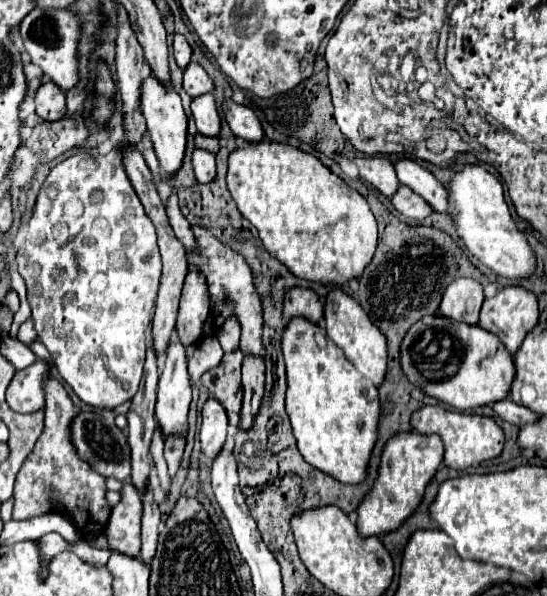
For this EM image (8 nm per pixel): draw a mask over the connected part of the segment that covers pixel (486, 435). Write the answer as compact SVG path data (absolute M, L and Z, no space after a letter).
M425 405L411 415L411 429L423 435L431 435L431 433L439 435L445 445L443 463L455 471L461 471L471 467L473 463L497 457L503 449L503 439L505 439L501 427L489 417L465 415L465 413L457 413L457 411L449 411L449 409L433 407L433 405Z

